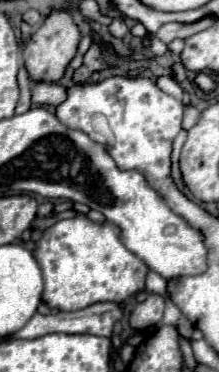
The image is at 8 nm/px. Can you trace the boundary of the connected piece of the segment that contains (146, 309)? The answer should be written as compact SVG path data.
M151 293L143 303L139 303L133 313L131 313L131 327L137 331L147 329L149 325L157 325L161 323L163 317L163 309L165 309L165 301L169 299L169 293L159 295L159 293Z

